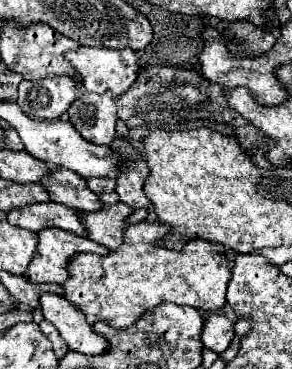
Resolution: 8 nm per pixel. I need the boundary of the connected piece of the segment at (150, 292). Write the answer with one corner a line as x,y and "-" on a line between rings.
137,223
137,225
127,225
125,229
125,241
117,251
111,251
107,257
101,255
87,255
79,253
71,259
69,263
69,273
71,277
65,281
65,297
77,305
77,309
87,317
87,323
95,321
109,321
111,327
117,329
127,329
131,327
137,319
141,319
143,313
149,309
171,301
171,303
181,303
181,305
191,305
195,309
203,311
219,311
225,307
227,299
227,283
231,279
231,261
215,249
213,243
203,241
203,239
193,239
189,241
181,251
173,251
159,244
171,227
159,223

